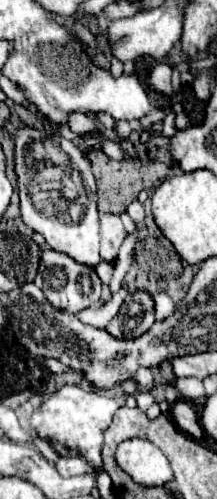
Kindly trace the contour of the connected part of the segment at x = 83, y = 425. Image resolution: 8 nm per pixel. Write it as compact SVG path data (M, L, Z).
M64 385L52 397L48 397L40 408L32 415L31 425L40 439L48 441L58 455L78 455L86 459L86 463L94 469L102 467L102 441L104 429L112 421L112 413L126 401L128 395L122 397L104 397L98 391L84 391L76 385Z

